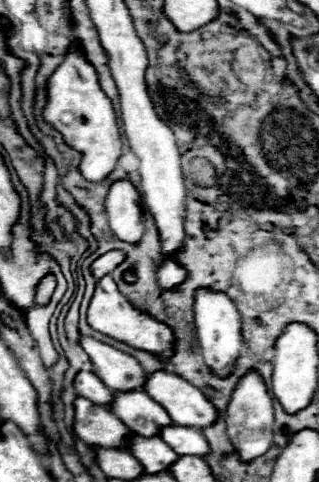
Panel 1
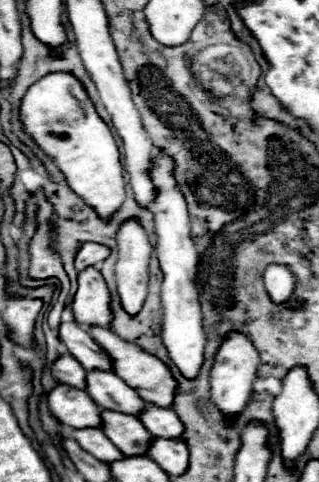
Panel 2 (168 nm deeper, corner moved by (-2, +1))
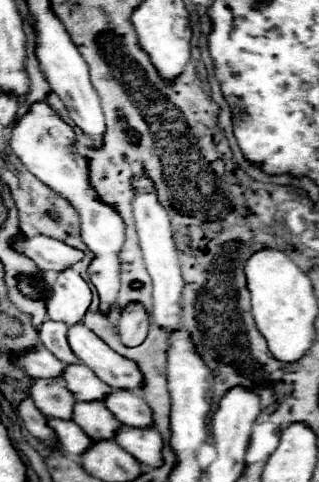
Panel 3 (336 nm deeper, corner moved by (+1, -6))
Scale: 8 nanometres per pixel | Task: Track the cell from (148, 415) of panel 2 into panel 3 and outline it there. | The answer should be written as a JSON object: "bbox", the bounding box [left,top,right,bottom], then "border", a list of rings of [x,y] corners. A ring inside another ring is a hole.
{"bbox":[105,391,153,429],"border":[[[115,391],[105,399],[109,411],[125,425],[137,429],[153,429],[153,409],[135,391]]]}

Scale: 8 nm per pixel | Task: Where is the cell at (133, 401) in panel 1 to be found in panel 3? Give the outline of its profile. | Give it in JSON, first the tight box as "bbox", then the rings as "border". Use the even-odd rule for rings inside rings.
{"bbox":[61,363,113,403],"border":[[[83,363],[67,365],[65,375],[61,375],[61,379],[65,381],[65,385],[75,395],[77,401],[85,401],[85,403],[89,403],[89,401],[105,401],[113,393],[113,389],[107,383],[103,383]]]}

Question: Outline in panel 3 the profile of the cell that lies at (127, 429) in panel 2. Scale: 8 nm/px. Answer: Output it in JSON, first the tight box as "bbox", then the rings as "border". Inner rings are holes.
{"bbox":[73,403,121,439],"border":[[[75,403],[73,409],[73,421],[93,439],[115,439],[121,421],[103,405],[103,403]]]}

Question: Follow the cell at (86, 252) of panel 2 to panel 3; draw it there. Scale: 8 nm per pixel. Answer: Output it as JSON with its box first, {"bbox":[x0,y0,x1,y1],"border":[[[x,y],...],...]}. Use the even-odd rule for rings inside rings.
{"bbox":[17,237,83,271],"border":[[[21,237],[21,241],[17,243],[17,249],[27,255],[29,259],[33,259],[39,269],[55,269],[55,271],[65,271],[69,267],[73,267],[75,263],[79,263],[83,259],[83,253],[63,241],[51,239],[51,237]]]}

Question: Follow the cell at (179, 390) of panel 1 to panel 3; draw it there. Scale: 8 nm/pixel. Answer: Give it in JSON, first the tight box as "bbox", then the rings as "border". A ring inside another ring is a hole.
{"bbox":[69,323,145,391],"border":[[[83,323],[69,327],[69,345],[81,363],[91,367],[95,375],[113,389],[141,391],[145,387],[141,369],[133,359],[113,351],[103,339],[93,335]]]}

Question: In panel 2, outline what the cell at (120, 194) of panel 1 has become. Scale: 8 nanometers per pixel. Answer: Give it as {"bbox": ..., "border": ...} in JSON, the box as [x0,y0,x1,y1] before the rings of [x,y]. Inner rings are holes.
{"bbox":[116,220,152,316],"border":[[[128,220],[118,230],[118,262],[116,280],[122,308],[128,316],[136,316],[148,294],[148,260],[152,246],[144,228],[136,220]]]}

